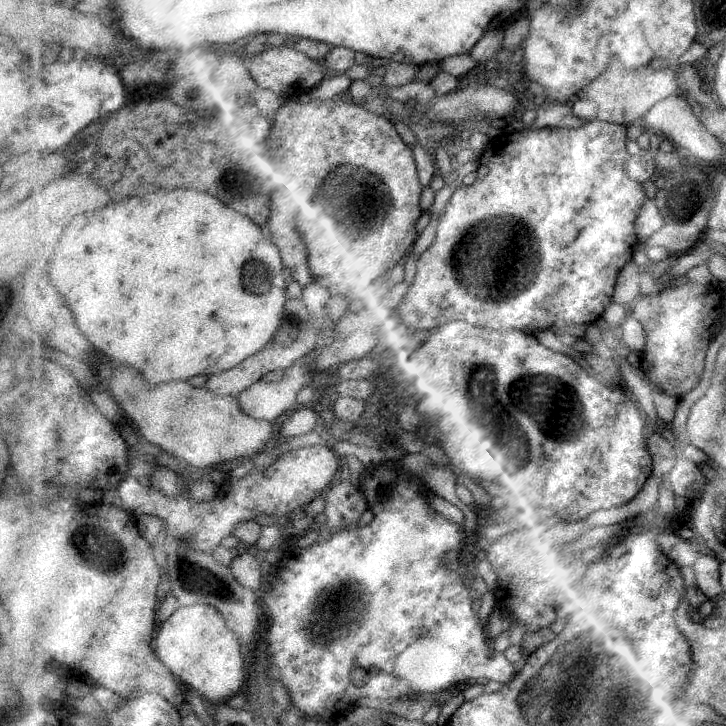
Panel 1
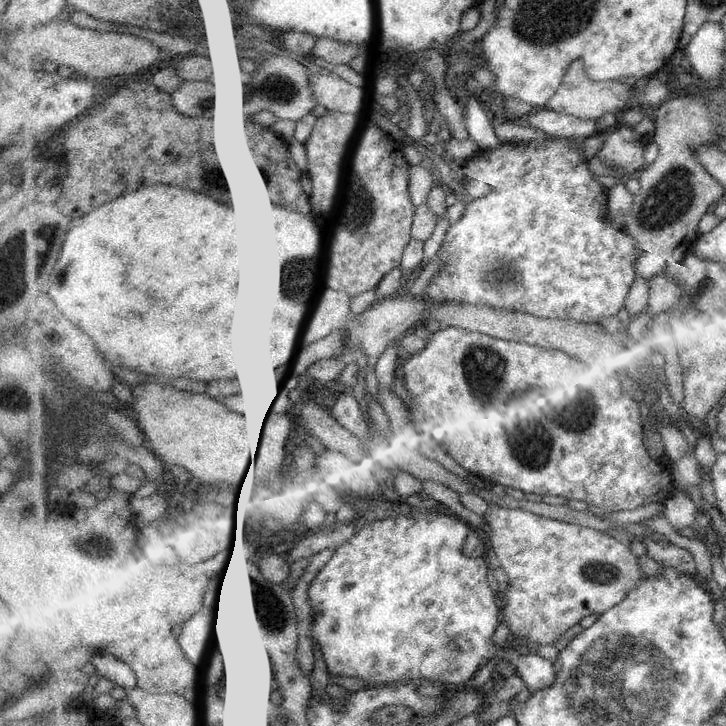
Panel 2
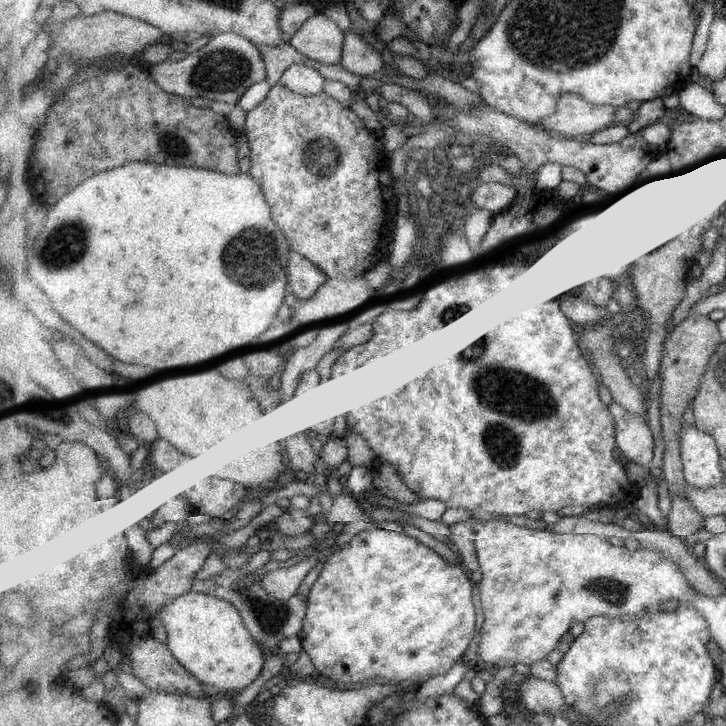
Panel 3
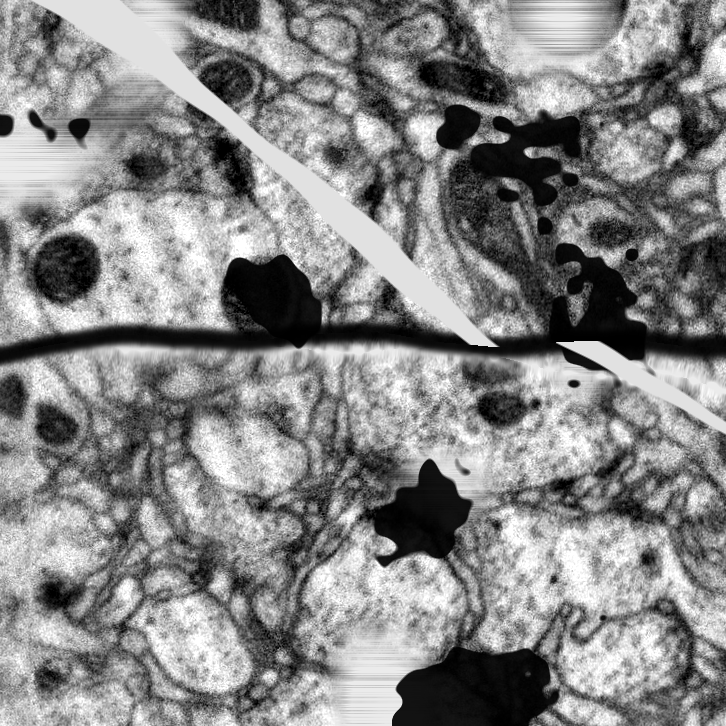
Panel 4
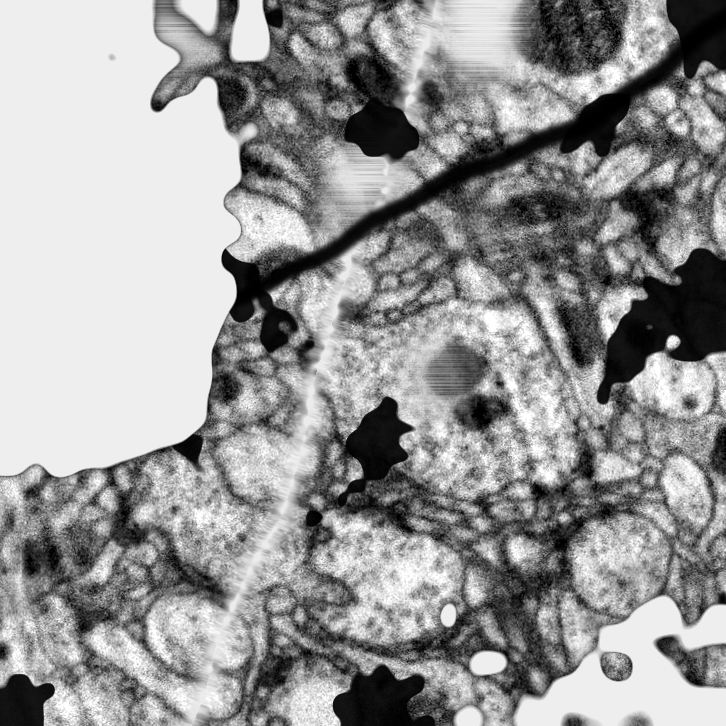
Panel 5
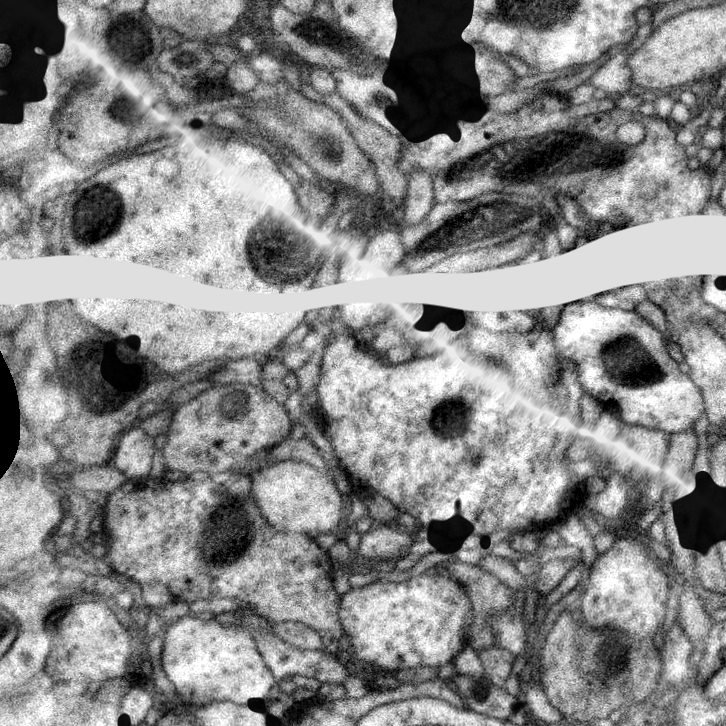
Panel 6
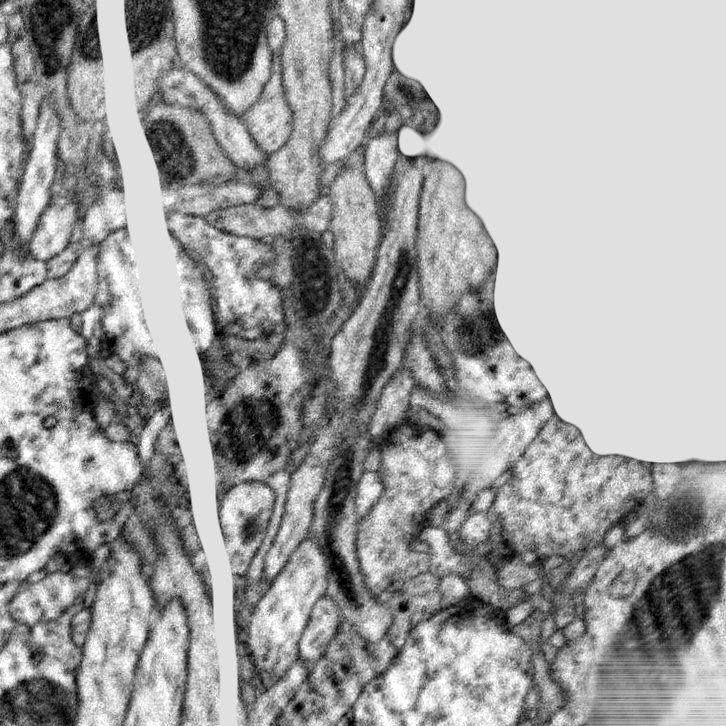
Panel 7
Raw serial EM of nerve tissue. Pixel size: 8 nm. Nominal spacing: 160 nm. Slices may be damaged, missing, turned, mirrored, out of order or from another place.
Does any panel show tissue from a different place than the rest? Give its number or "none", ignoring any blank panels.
7

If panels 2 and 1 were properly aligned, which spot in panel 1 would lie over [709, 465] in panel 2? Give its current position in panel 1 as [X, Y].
[683, 457]

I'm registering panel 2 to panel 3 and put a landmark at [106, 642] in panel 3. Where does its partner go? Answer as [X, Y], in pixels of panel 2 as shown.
[122, 650]

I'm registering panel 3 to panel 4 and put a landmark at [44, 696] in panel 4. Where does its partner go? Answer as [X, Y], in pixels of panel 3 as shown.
[58, 689]

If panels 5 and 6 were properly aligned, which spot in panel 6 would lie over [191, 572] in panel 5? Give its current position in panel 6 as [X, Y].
[207, 592]

